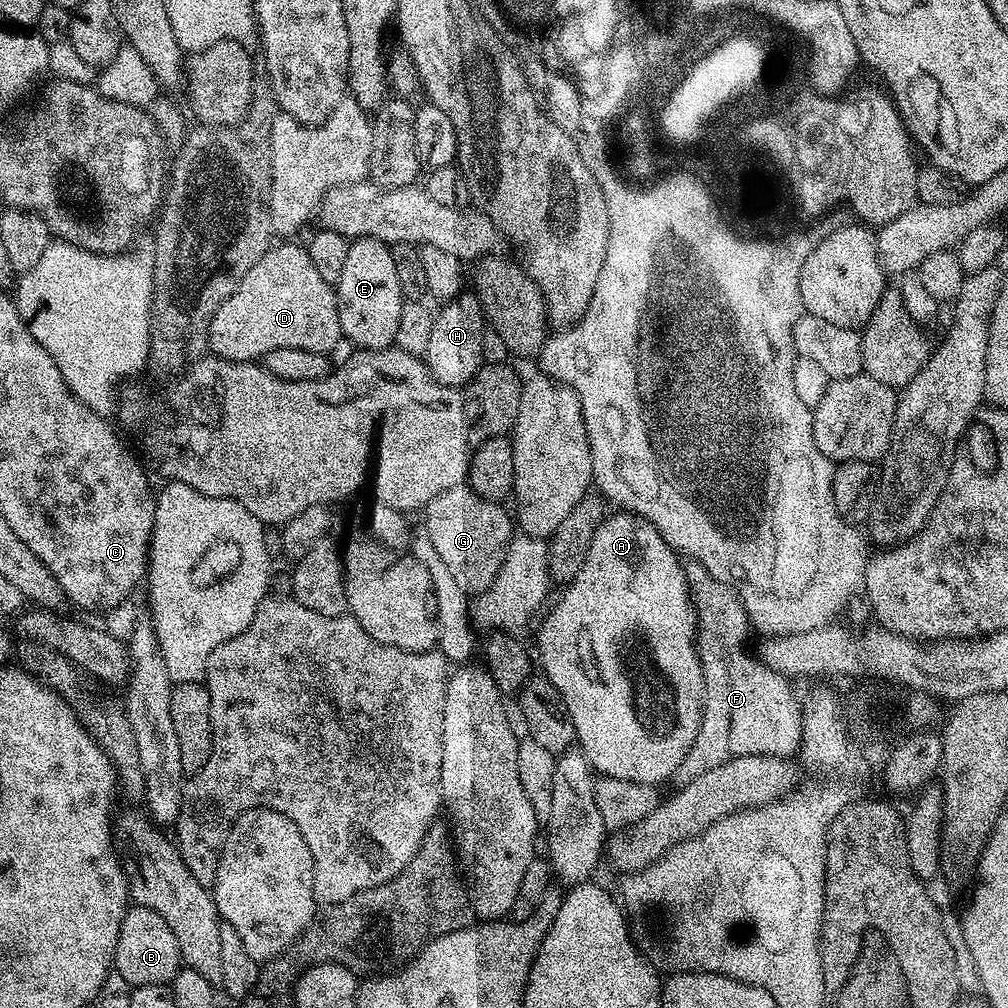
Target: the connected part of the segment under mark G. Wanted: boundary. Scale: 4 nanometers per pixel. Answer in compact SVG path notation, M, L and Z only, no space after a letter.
M462 483L450 490L442 490L438 498L422 509L422 523L429 532L434 549L446 562L451 577L467 594L485 592L490 582L498 578L498 570L502 570L506 550L514 535L513 517L504 507L503 503L482 498L467 483Z

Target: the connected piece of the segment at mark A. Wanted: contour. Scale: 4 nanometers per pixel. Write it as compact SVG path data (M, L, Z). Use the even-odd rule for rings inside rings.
M616 510L616 513L609 515L607 518L600 521L596 525L596 533L590 542L590 550L584 559L584 565L578 570L578 574L572 580L572 583L563 589L564 597L557 602L552 608L552 613L544 620L544 625L540 628L540 633L536 636L536 648L540 651L540 660L538 656L539 671L548 679L552 685L558 690L558 694L562 698L562 702L566 706L566 710L570 714L570 718L576 727L576 739L579 747L582 749L585 756L590 758L590 763L601 777L609 776L610 778L625 779L626 782L650 784L655 786L662 785L663 780L671 781L676 775L676 771L682 766L682 762L686 758L686 754L690 754L690 748L694 746L694 738L698 738L698 730L700 729L700 713L704 706L704 668L700 665L700 654L698 651L698 625L696 623L696 606L694 597L688 590L688 580L684 577L684 564L681 557L678 555L677 549L673 548L671 544L664 541L664 535L657 530L649 520L643 520L641 516L636 515L631 510Z

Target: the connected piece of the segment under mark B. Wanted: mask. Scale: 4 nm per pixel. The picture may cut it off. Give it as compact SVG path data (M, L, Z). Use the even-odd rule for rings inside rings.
M129 907L124 914L124 921L118 934L114 961L115 975L120 975L128 986L137 988L151 984L168 984L181 967L178 938L174 938L174 930L166 926L166 918L154 914L151 908Z

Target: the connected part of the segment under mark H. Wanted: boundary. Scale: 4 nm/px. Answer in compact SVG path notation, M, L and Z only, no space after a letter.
M472 290L461 291L460 295L447 301L441 308L444 309L433 319L430 343L426 345L422 359L439 384L446 388L461 388L463 384L469 384L485 365L482 334L486 321L480 310L480 300Z

